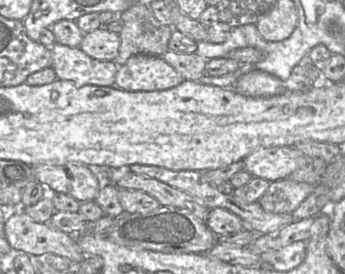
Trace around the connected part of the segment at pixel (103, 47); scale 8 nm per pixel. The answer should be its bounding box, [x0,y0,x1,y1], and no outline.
[79,27,120,61]

